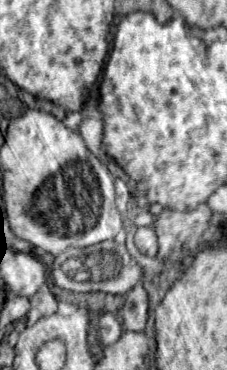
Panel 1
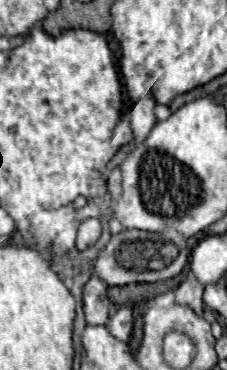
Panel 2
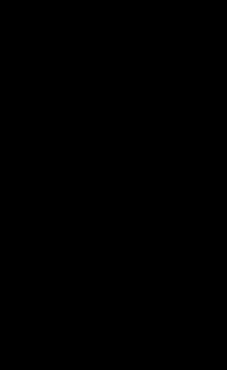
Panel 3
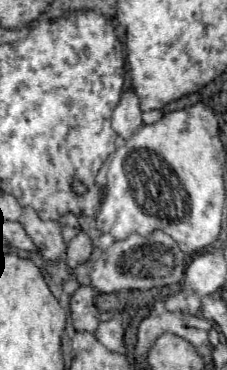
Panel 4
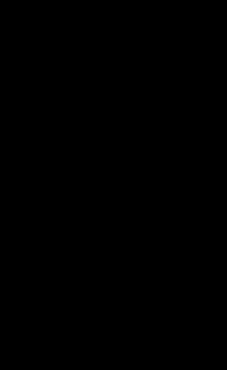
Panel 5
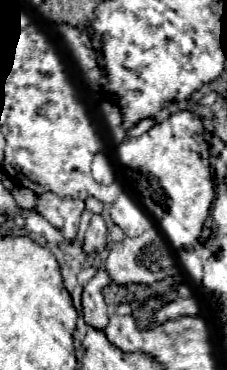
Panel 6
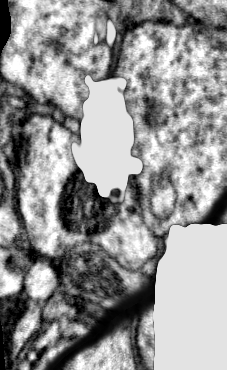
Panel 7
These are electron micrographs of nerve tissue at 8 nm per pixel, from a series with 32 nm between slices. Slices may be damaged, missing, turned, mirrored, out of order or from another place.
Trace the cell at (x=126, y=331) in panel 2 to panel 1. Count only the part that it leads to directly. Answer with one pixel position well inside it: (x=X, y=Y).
(x=109, y=330)

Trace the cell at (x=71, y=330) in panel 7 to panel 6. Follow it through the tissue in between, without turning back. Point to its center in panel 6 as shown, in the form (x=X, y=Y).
(x=179, y=308)

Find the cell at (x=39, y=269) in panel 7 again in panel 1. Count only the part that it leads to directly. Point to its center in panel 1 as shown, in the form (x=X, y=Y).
(x=22, y=273)

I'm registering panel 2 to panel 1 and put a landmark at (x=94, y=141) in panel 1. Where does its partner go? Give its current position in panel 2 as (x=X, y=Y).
(x=138, y=133)

